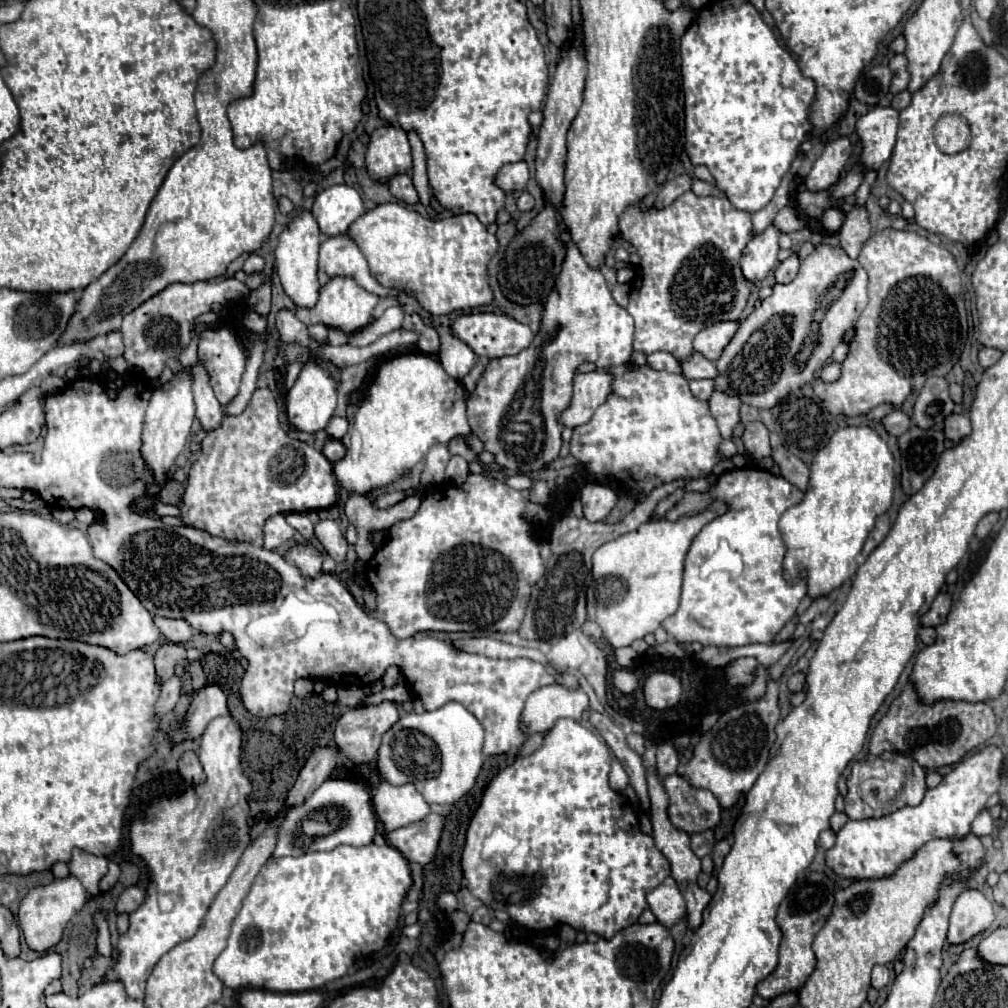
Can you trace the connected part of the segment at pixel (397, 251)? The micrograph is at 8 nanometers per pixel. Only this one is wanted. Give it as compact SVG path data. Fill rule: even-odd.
M387 202L357 218L357 222L353 222L353 226L349 228L349 236L365 254L369 270L381 286L397 288L405 294L415 296L421 308L425 308L431 316L445 316L455 310L471 310L493 302L493 290L489 284L489 262L497 254L499 242L493 234L487 232L487 228L477 220L475 214L457 214L443 220L429 220L403 204Z

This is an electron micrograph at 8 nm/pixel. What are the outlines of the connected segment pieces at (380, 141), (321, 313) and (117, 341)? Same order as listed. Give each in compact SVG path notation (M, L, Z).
M387 124L371 134L367 148L367 170L371 178L387 182L391 176L409 172L411 168L411 144L407 132L399 126Z
M331 278L329 284L321 288L317 306L313 310L297 308L297 318L303 324L325 324L325 326L341 328L345 332L355 332L359 328L365 328L371 322L371 310L375 308L375 304L377 304L377 296L359 288L355 284L355 280L351 280L351 278Z
M109 332L109 334L105 336L105 342L107 342L105 354L107 354L109 358L115 358L115 356L121 356L121 354L123 354L125 344L123 344L123 334L121 334L121 332Z

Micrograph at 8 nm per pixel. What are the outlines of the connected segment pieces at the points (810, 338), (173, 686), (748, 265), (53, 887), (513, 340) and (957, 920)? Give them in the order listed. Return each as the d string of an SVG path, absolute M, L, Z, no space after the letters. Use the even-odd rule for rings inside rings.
M819 244L815 252L801 262L801 270L791 284L775 284L773 294L753 310L735 332L733 340L723 350L721 358L715 362L719 376L715 378L717 390L727 394L737 394L741 402L757 408L773 408L791 390L809 384L817 370L831 358L837 344L843 342L845 334L855 328L861 310L867 306L867 274L861 264L845 254L839 246Z
M179 676L169 678L169 680L161 686L161 696L159 696L159 702L157 702L157 706L155 706L157 716L165 716L165 714L169 714L169 712L175 708L177 700L179 700L179 696L181 696L181 686L183 686L183 680L181 680Z
M769 224L761 234L755 234L749 240L741 258L741 268L747 280L759 282L777 266L779 236L781 230L777 230L775 224Z
M73 876L65 878L65 880L55 880L49 886L39 886L33 888L21 902L19 906L19 926L23 930L25 942L31 950L45 954L51 948L55 948L63 936L63 930L67 926L67 922L83 908L87 900L85 888L81 886L81 882ZM61 896L61 898L59 898Z
M467 314L459 316L453 322L453 334L459 336L477 356L487 356L487 358L503 358L509 354L517 354L523 348L527 348L533 340L533 332L527 324L521 324L505 314Z
M965 890L953 904L947 940L963 944L975 934L987 930L993 922L993 906L979 890Z

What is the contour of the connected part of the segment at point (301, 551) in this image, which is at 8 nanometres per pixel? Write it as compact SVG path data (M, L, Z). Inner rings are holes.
M295 544L287 550L285 558L289 558L307 580L313 580L319 578L321 574L321 564L325 560L325 554L311 544Z

